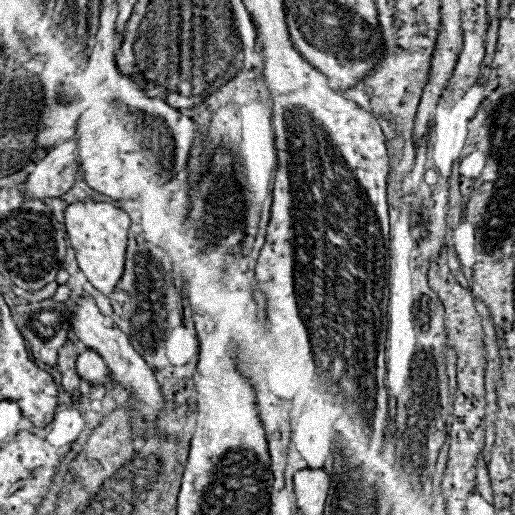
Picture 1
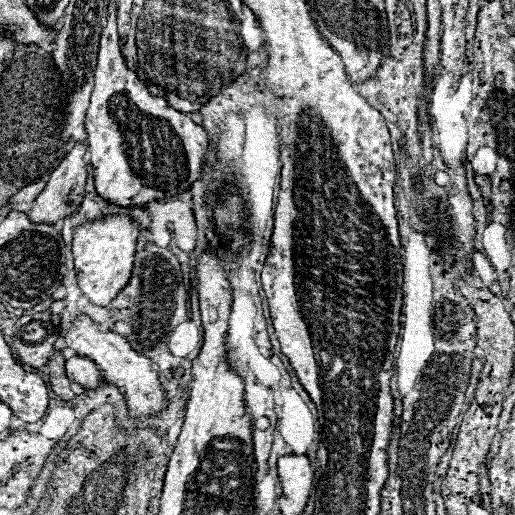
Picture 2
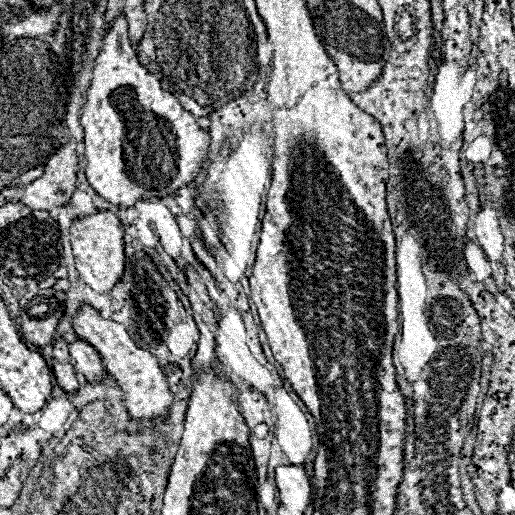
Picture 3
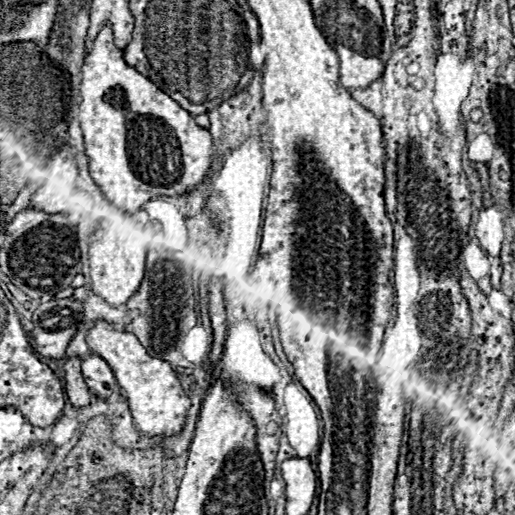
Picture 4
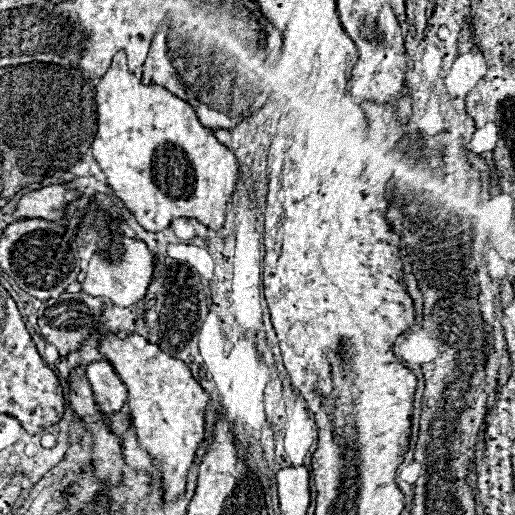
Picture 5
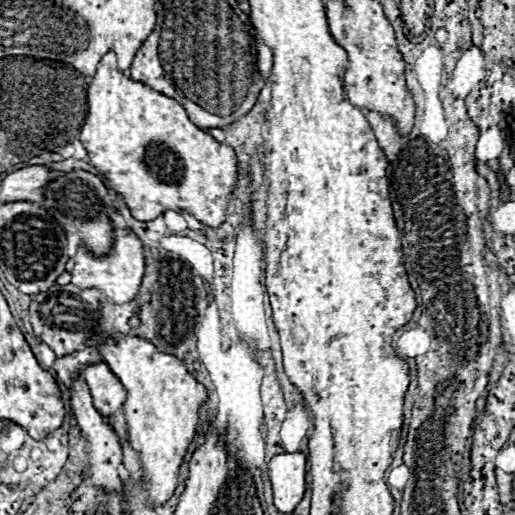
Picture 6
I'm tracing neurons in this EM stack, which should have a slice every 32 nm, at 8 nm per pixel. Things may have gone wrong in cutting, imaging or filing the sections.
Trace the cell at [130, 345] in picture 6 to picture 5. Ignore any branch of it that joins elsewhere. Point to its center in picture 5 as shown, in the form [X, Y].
[168, 405]

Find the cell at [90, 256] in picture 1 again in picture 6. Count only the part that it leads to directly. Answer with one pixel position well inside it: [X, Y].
[117, 276]

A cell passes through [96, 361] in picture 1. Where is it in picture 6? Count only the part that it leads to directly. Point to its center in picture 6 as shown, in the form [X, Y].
[108, 395]

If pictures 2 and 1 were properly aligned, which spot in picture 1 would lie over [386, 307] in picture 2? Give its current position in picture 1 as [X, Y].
[376, 302]

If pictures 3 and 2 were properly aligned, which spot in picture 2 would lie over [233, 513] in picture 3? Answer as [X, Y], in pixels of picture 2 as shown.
[228, 510]

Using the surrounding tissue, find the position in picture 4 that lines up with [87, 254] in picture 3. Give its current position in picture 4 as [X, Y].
[104, 261]

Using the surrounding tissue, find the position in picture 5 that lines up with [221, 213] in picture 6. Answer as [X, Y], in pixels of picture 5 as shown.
[223, 221]

